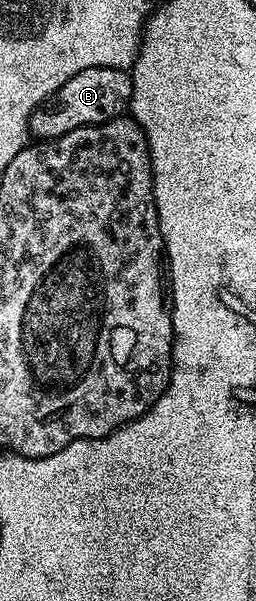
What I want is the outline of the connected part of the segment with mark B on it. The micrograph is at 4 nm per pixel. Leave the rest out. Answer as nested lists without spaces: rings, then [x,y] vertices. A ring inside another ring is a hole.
[[[95,67],[74,73],[66,85],[32,114],[30,131],[37,140],[57,139],[79,127],[92,123],[105,123],[123,116],[132,98],[132,78],[127,70],[119,67]]]

